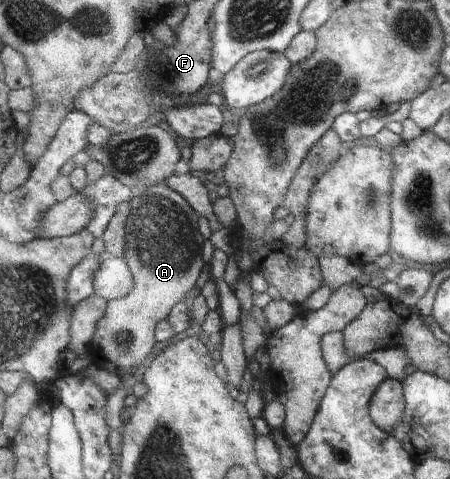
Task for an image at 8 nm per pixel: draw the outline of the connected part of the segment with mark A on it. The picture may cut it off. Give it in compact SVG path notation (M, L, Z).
M164 181L158 182L155 186L146 188L142 196L132 196L128 202L129 212L124 226L122 259L130 266L133 290L123 298L107 302L104 317L97 323L94 337L87 349L93 365L118 374L120 378L131 375L136 366L142 365L142 360L150 354L154 346L154 326L167 319L172 306L196 287L198 276L205 264L202 262L202 236L196 224L198 216L178 192L166 188L164 184Z

